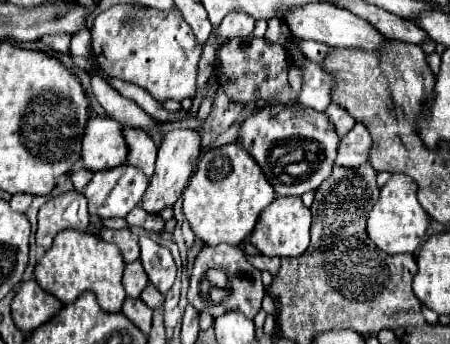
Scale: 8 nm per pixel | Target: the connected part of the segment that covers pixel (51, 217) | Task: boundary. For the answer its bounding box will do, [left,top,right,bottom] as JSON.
[36,191,89,249]

